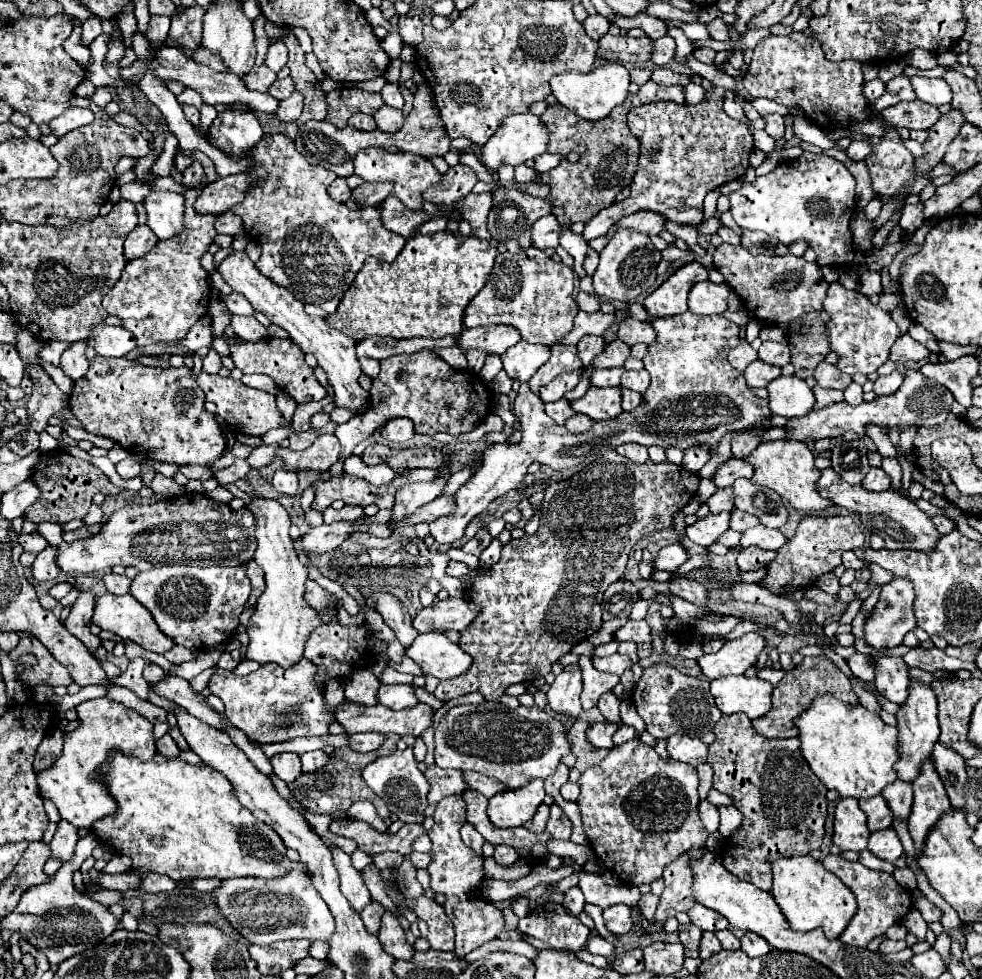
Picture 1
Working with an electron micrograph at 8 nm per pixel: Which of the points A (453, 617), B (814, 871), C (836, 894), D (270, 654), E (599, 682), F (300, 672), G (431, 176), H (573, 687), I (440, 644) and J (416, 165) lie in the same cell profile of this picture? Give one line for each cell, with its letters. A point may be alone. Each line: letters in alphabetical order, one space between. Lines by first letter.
A
B C
D
E
F
G J
H
I

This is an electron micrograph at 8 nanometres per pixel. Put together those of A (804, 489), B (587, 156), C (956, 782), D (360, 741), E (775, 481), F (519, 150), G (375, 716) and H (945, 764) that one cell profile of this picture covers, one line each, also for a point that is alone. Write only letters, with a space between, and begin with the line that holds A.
A E
B
C H
D
F
G

